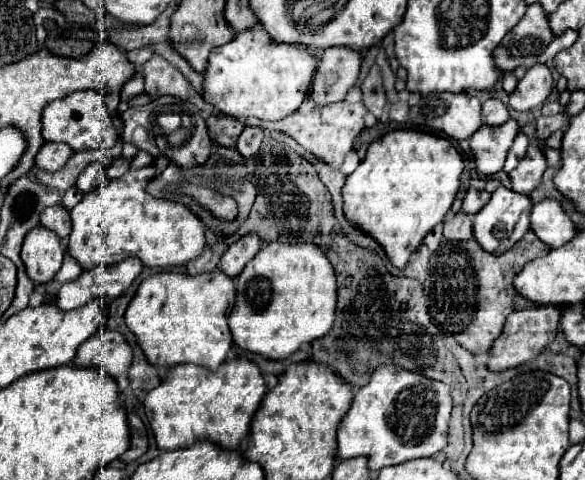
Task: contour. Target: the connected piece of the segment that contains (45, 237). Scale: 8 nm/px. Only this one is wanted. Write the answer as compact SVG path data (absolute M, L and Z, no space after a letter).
M36 227L26 235L20 257L34 283L48 283L64 261L64 247L58 235L46 227Z

